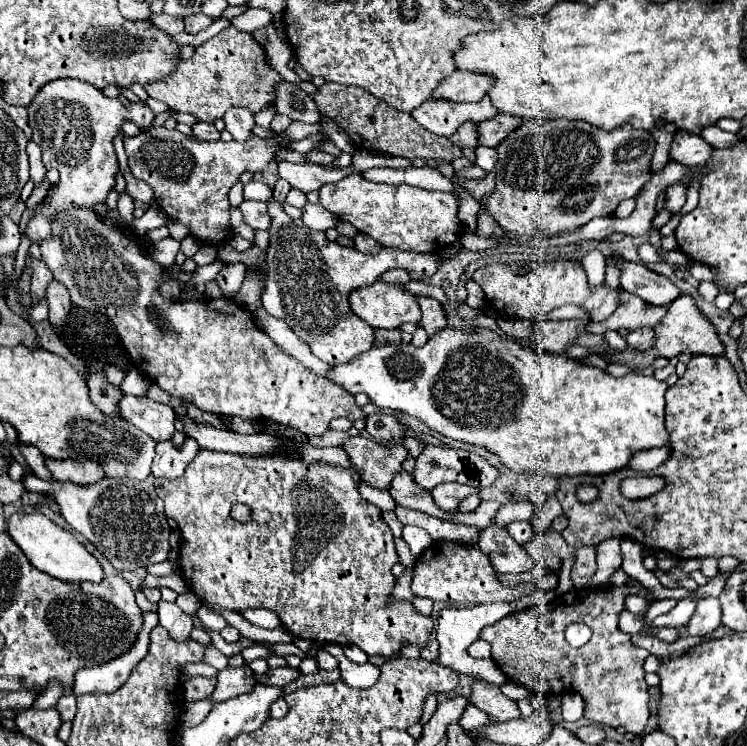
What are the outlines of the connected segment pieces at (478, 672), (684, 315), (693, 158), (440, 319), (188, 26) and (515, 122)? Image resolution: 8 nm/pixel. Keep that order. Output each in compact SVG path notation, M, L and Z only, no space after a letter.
M538 587L534 593L530 595L524 595L520 597L518 601L512 601L512 603L488 603L488 605L474 605L474 607L466 607L466 609L458 609L458 607L444 607L440 613L438 613L438 629L440 629L440 657L436 663L444 665L444 667L450 667L458 673L464 673L472 679L482 679L484 683L490 683L490 685L504 685L504 673L496 667L496 663L492 659L474 659L466 653L468 645L472 645L476 639L478 639L478 633L482 631L482 627L486 625L492 625L496 623L498 619L502 619L504 615L508 613L514 613L514 611L520 611L520 609L526 609L530 605L540 605L540 603L548 603L550 599L554 599L556 591L554 589L544 589L544 587Z
M680 295L676 301L672 301L672 305L668 305L668 313L664 315L664 319L654 327L654 345L650 349L632 349L628 347L628 351L616 351L612 349L608 343L592 347L590 349L596 355L602 355L606 361L612 363L626 363L630 365L630 369L642 369L642 367L650 367L654 359L658 357L676 357L680 353L694 353L694 355L724 355L724 347L716 335L714 325L696 309L694 299L690 295Z
M678 131L674 135L670 155L678 163L696 167L696 165L706 165L708 159L712 159L712 147L700 135Z
M416 295L416 299L418 299L420 311L422 311L422 319L418 321L418 325L424 327L424 331L428 335L444 329L446 327L446 313L444 313L442 305L436 299L432 299L432 297Z
M203 13L191 14L184 18L185 31L195 35L198 32L207 29L213 22L213 19Z
M498 113L494 119L488 119L478 125L478 143L484 147L498 147L500 141L516 127L522 125L522 119L514 115Z

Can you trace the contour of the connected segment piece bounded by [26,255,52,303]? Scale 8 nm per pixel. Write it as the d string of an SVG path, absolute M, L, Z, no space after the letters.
M32 255L26 257L26 263L32 267L32 301L40 303L46 297L46 287L52 281L52 271L48 271L46 263L40 259L34 259Z

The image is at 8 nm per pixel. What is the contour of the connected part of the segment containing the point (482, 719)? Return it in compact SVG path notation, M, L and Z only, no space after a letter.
M472 703L466 707L466 711L460 719L460 727L464 727L464 729L476 729L476 727L482 727L482 725L488 725L488 723L490 723L488 715Z

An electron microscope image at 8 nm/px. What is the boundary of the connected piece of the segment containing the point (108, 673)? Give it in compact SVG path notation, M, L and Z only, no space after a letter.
M142 613L142 629L140 629L140 639L132 643L130 651L120 655L120 659L112 659L112 663L102 663L100 667L84 667L76 673L74 677L74 695L84 695L84 693L108 693L116 691L122 687L136 663L148 655L148 645L150 645L150 631L152 627L158 625L158 617L154 613Z

